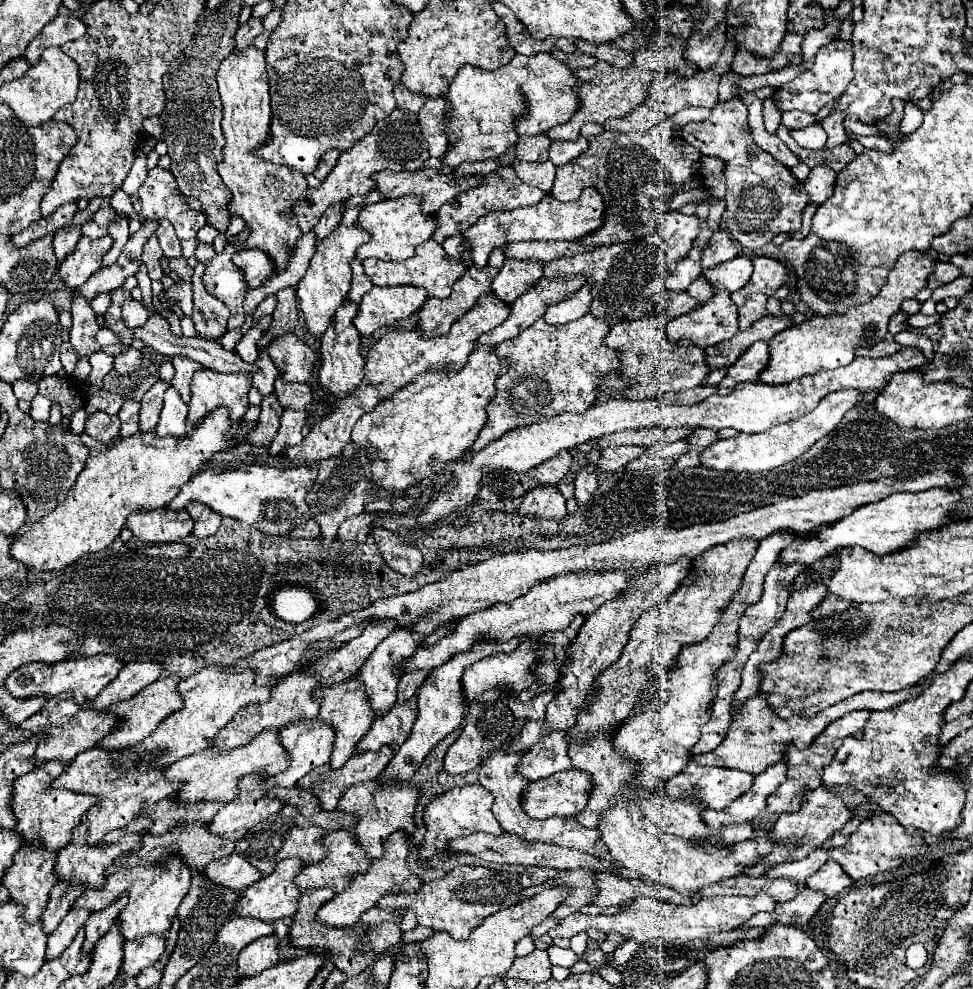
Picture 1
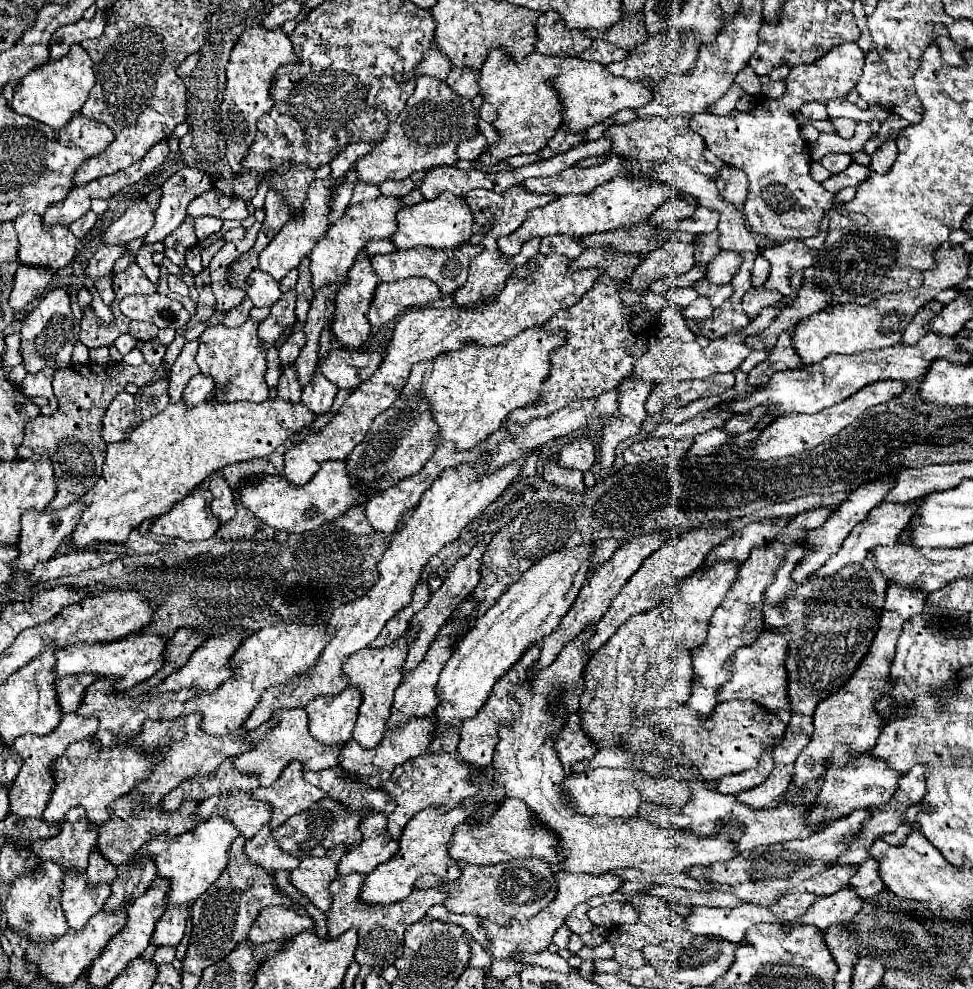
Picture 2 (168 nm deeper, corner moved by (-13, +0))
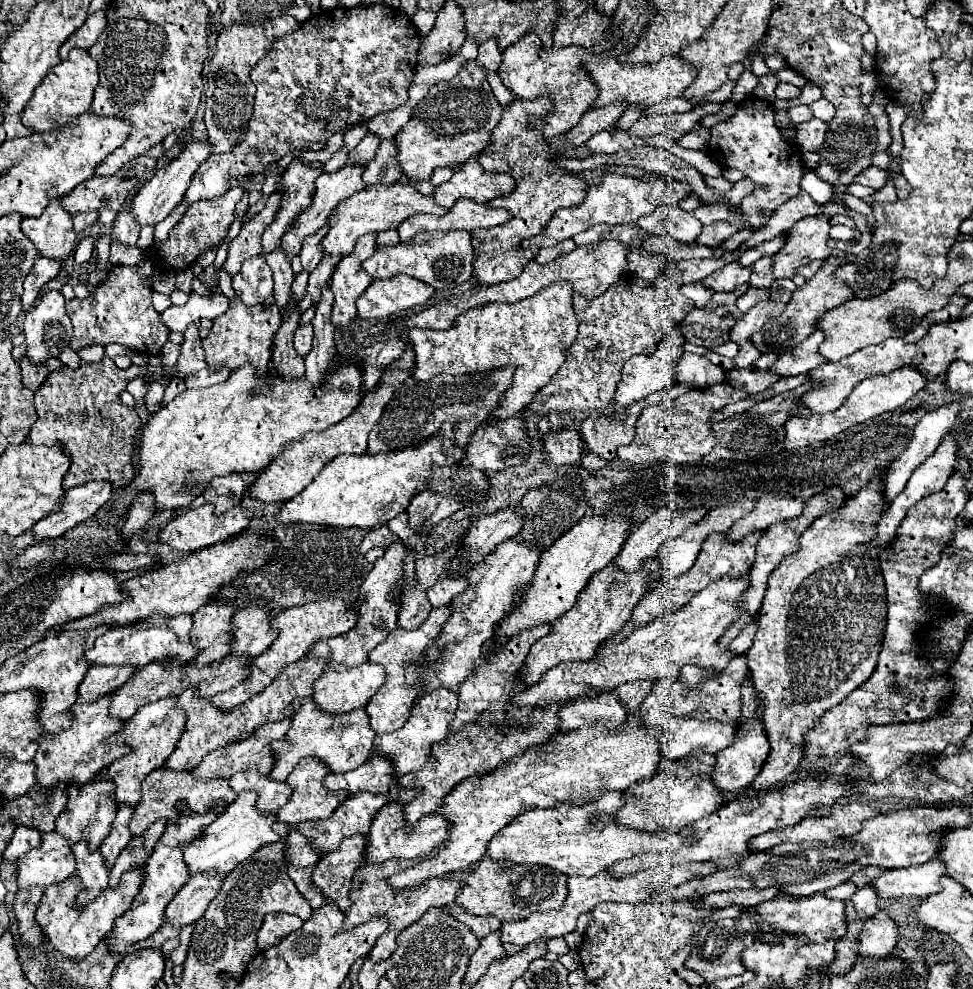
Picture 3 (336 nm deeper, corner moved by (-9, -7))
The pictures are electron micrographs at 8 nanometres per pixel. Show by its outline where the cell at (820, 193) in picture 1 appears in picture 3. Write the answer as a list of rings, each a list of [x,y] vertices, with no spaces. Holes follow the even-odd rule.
[[[873,165],[873,167],[869,167],[863,175],[857,177],[857,183],[867,185],[867,187],[873,187],[873,189],[881,189],[881,187],[887,183],[887,179],[889,179],[891,175],[893,175],[893,173],[891,173],[889,167],[881,169],[881,167]]]

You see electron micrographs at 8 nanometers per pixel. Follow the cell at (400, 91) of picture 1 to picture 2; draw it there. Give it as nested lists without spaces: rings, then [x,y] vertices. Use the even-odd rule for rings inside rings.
[[[431,44],[431,50],[425,52],[425,56],[421,58],[421,64],[413,72],[409,72],[407,80],[417,80],[419,76],[433,76],[445,82],[449,72],[451,72],[451,62],[447,60],[447,56],[441,54],[441,50],[435,44]]]

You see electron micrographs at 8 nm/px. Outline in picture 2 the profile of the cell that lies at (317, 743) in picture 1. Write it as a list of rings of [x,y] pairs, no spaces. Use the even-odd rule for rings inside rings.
[[[345,688],[337,696],[319,696],[305,706],[309,716],[309,734],[325,746],[343,746],[351,740],[361,692]]]

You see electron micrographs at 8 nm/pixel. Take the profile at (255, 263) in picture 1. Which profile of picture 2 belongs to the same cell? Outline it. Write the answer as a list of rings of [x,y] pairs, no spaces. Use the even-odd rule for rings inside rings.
[[[329,178],[329,180],[315,180],[309,186],[309,200],[305,200],[305,214],[301,220],[289,220],[281,232],[269,242],[269,246],[259,254],[259,268],[267,274],[273,276],[273,280],[281,280],[285,278],[285,274],[293,268],[297,268],[301,264],[303,258],[309,256],[309,252],[315,248],[315,244],[321,240],[321,236],[325,236],[327,232],[327,214],[329,214],[329,196],[331,196],[331,188],[333,184],[337,184],[337,178]]]

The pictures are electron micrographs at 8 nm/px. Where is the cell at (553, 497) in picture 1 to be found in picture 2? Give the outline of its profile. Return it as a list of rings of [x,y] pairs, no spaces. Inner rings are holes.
[[[555,456],[551,460],[545,462],[543,466],[543,478],[545,482],[559,486],[559,488],[569,488],[573,494],[583,494],[585,486],[583,486],[583,474],[575,472],[575,470],[563,470],[555,464]]]

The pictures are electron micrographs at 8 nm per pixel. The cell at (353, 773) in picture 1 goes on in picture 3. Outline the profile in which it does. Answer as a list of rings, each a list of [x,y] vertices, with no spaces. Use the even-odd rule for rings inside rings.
[[[445,687],[427,693],[423,697],[423,703],[421,703],[421,699],[415,703],[411,717],[405,721],[405,725],[401,729],[397,729],[395,733],[389,733],[389,735],[375,737],[375,753],[385,755],[393,761],[397,777],[421,769],[423,763],[427,763],[431,757],[431,745],[441,742],[449,733],[449,723],[453,720],[457,704],[458,694]]]

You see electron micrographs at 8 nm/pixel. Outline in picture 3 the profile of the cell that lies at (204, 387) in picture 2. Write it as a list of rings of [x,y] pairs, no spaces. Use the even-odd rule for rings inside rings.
[[[221,367],[221,371],[209,371],[209,369],[201,369],[193,375],[189,375],[187,379],[187,387],[189,389],[199,389],[199,387],[211,387],[217,383],[223,383],[225,379],[229,379],[231,371],[225,371],[225,367]]]

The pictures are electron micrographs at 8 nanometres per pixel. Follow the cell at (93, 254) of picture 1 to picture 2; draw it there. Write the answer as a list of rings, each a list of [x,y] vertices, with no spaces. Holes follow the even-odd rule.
[[[135,200],[127,208],[127,212],[101,234],[101,244],[111,244],[111,246],[127,244],[135,238],[145,236],[145,232],[149,232],[151,226],[153,226],[153,212],[149,210],[147,202]]]

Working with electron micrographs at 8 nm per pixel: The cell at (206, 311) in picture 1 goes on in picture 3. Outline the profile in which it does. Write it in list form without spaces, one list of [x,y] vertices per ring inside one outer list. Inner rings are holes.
[[[275,191],[263,211],[253,215],[253,219],[241,227],[241,233],[229,245],[229,257],[225,261],[225,269],[235,275],[241,269],[241,263],[249,257],[261,255],[261,235],[269,223],[273,223],[277,211],[281,209],[281,191]]]

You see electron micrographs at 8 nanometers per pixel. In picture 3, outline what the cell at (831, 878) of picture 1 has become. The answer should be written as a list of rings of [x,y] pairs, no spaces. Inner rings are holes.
[[[931,859],[923,865],[913,865],[905,869],[889,869],[879,879],[873,881],[877,895],[881,899],[891,897],[925,897],[941,891],[939,879],[945,877],[945,865],[939,859]]]

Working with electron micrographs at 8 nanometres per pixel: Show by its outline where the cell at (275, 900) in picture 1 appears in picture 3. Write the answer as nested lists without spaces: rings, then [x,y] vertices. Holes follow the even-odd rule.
[[[365,835],[345,837],[337,851],[331,851],[315,865],[313,883],[333,901],[341,911],[349,909],[349,887],[353,887],[355,871],[365,863]]]

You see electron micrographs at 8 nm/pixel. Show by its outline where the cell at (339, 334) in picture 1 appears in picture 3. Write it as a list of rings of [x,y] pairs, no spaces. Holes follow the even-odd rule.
[[[365,235],[365,237],[357,239],[353,251],[349,255],[345,255],[333,271],[331,291],[335,295],[335,303],[333,303],[331,321],[335,327],[341,327],[341,325],[347,325],[353,321],[353,317],[357,315],[355,301],[373,281],[371,275],[367,275],[361,269],[361,263],[365,259],[369,259],[373,255],[373,251],[377,249],[375,239],[377,239],[377,235]]]

